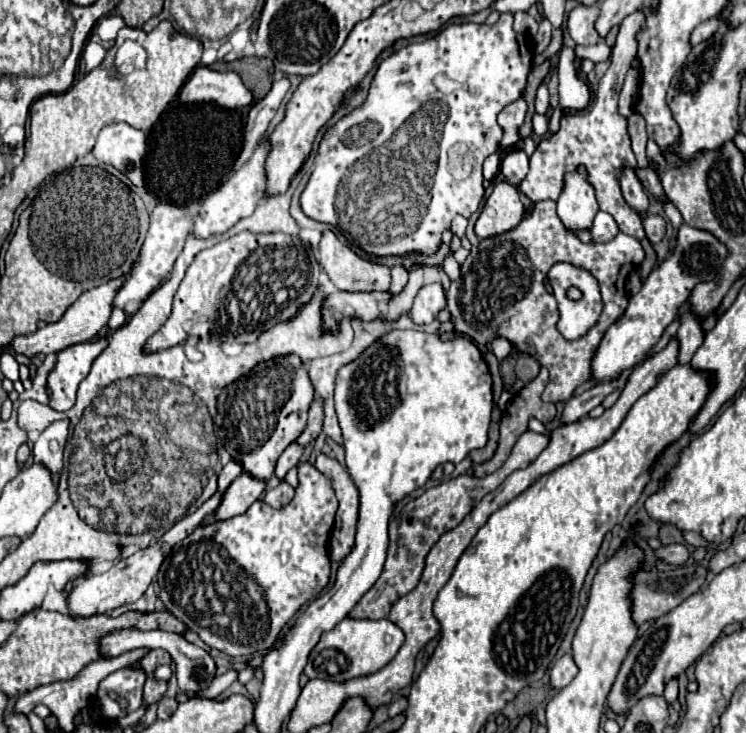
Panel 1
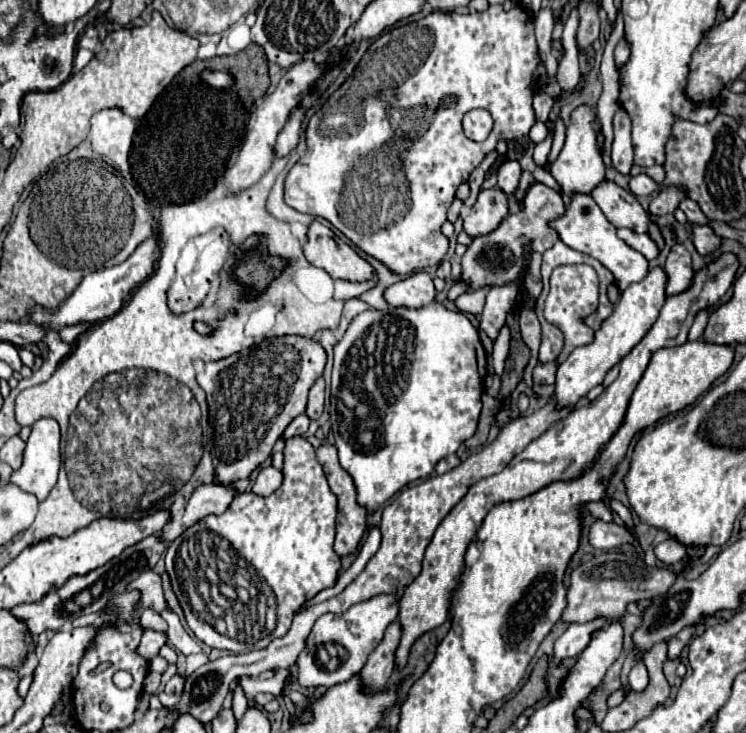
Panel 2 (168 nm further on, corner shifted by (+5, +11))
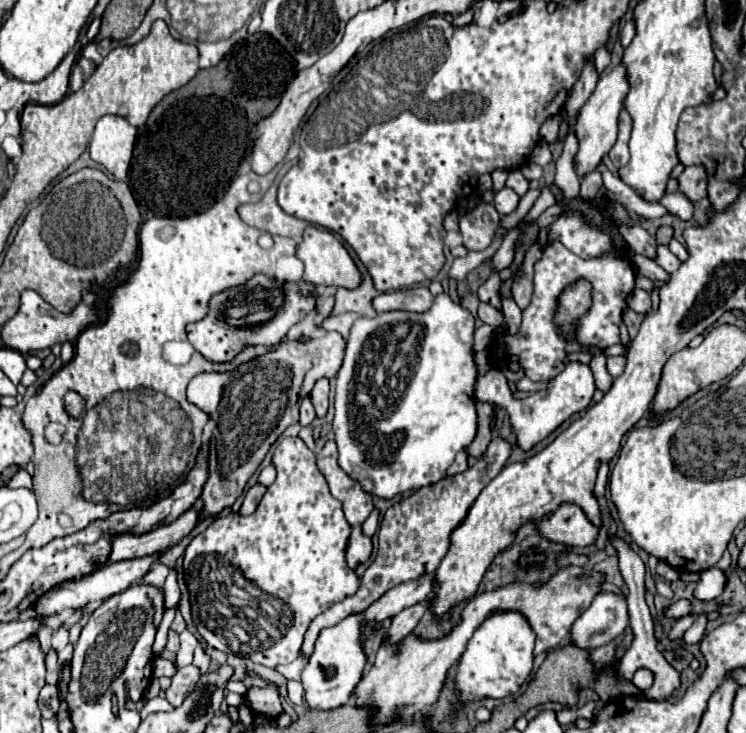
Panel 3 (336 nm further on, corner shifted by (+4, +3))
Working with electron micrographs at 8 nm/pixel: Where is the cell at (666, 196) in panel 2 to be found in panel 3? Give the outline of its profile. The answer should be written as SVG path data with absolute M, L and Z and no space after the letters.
M688 166L678 176L678 192L682 192L692 204L706 198L706 172L700 166Z

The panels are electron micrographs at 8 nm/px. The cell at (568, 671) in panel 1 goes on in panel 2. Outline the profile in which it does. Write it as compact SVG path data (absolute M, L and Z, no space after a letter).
M597 616L595 620L589 620L585 624L571 624L557 640L555 640L555 660L565 660L579 656L583 648L591 642L593 632L601 630L607 624L607 618Z

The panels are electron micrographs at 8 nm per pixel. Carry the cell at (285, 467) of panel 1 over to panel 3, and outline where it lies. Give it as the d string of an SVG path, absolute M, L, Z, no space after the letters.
M304 398L302 404L300 404L300 426L302 426L302 428L310 426L314 418L316 418L316 414L314 414L314 406L312 406L310 398Z

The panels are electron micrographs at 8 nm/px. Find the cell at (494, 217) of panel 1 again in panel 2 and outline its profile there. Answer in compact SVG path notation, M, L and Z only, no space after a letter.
M481 190L477 202L471 206L469 214L463 218L463 230L475 238L493 232L501 220L507 216L507 196L501 190Z

